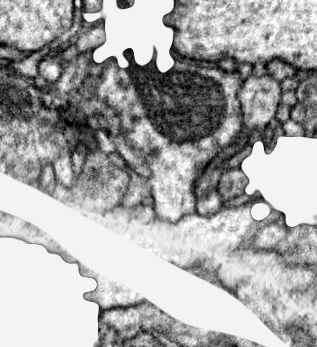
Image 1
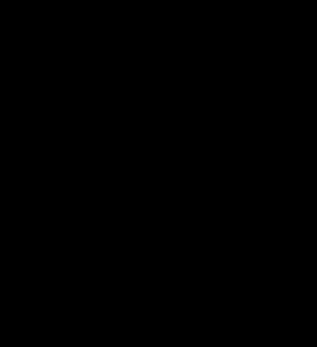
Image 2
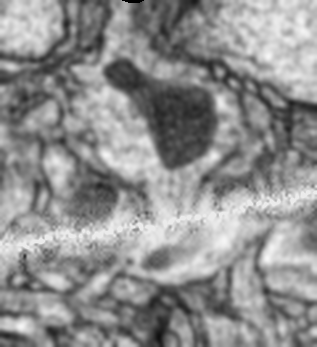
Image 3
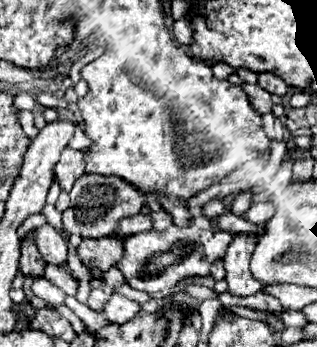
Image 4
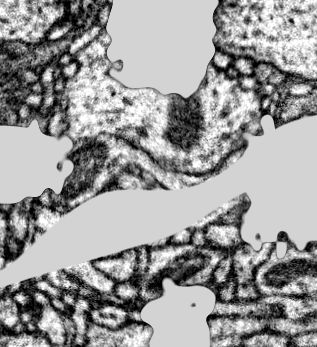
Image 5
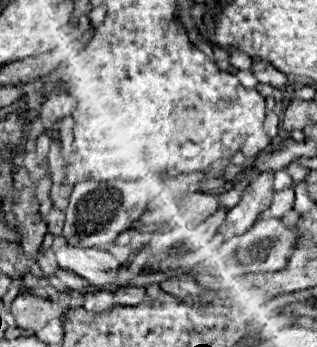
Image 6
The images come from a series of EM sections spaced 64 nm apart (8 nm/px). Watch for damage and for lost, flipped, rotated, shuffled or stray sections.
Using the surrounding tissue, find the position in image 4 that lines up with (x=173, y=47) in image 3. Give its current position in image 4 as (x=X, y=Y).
(x=175, y=47)

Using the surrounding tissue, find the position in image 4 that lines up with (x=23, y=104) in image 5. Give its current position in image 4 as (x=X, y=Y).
(x=35, y=122)

